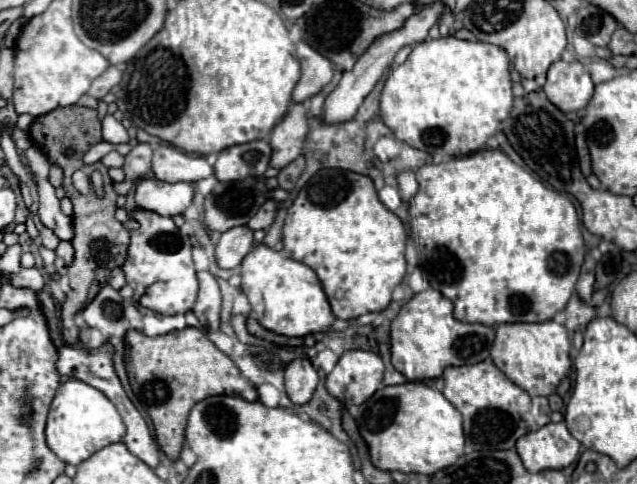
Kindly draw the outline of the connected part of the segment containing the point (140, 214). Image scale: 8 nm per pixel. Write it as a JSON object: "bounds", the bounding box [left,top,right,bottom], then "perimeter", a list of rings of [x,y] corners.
{"bounds":[123,210,199,314],"perimeter":[[[137,210],[129,214],[139,220],[139,228],[131,230],[131,244],[127,250],[127,260],[123,264],[127,284],[135,290],[133,300],[145,308],[159,314],[185,314],[193,308],[199,290],[197,274],[191,258],[191,242],[183,238],[171,218],[159,216],[149,210]]]}

